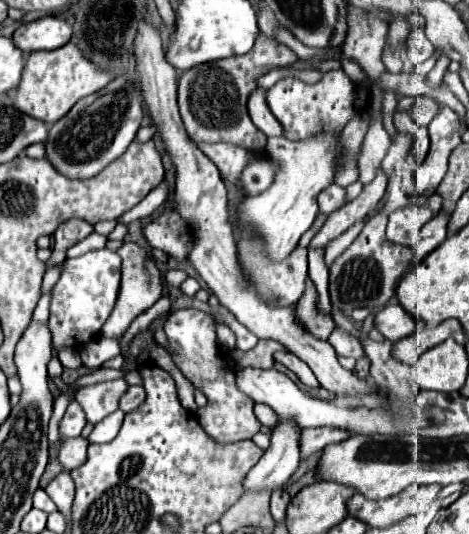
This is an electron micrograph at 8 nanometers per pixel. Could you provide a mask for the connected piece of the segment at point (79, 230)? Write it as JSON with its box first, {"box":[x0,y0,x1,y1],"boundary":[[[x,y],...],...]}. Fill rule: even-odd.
{"box":[45,220,93,270],"boundary":[[[67,220],[63,224],[59,224],[59,228],[55,230],[55,248],[51,258],[45,262],[47,270],[55,268],[57,264],[61,264],[65,260],[65,252],[67,248],[71,248],[73,244],[77,244],[79,240],[83,240],[85,236],[89,236],[93,232],[93,226],[85,220]]]}

